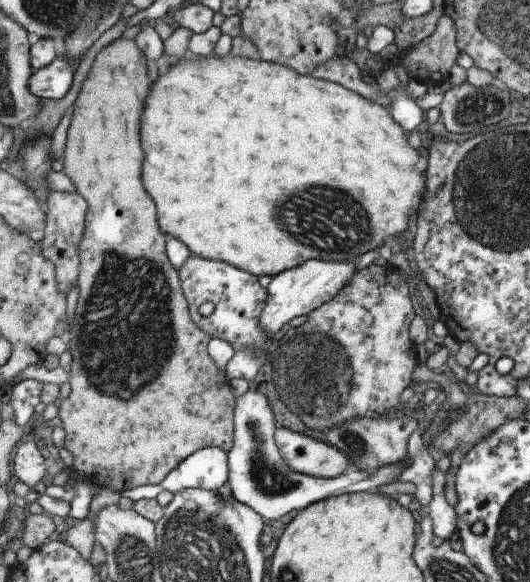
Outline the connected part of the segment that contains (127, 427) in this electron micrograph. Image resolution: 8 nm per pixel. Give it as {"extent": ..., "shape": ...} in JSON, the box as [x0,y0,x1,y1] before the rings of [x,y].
{"extent":[58,37,237,492],"shape":[[[119,37],[96,55],[73,103],[74,111],[67,132],[65,151],[59,162],[59,168],[64,170],[68,178],[76,185],[77,192],[86,199],[88,208],[85,214],[85,233],[79,247],[81,256],[79,279],[77,280],[79,296],[67,340],[72,356],[69,370],[70,394],[62,400],[58,415],[62,420],[61,427],[65,432],[64,446],[74,457],[70,469],[91,478],[92,482],[97,485],[107,485],[112,490],[120,490],[121,492],[140,485],[160,484],[173,468],[204,447],[215,446],[228,452],[232,448],[233,432],[235,431],[234,409],[237,398],[232,395],[232,388],[228,385],[227,375],[216,366],[208,354],[207,348],[211,336],[198,328],[189,315],[189,304],[183,293],[178,271],[172,266],[171,260],[166,254],[167,238],[158,226],[156,205],[148,196],[142,182],[140,168],[142,148],[140,148],[140,141],[138,140],[138,124],[144,110],[145,96],[149,91],[148,70],[149,60],[133,37]]]}

